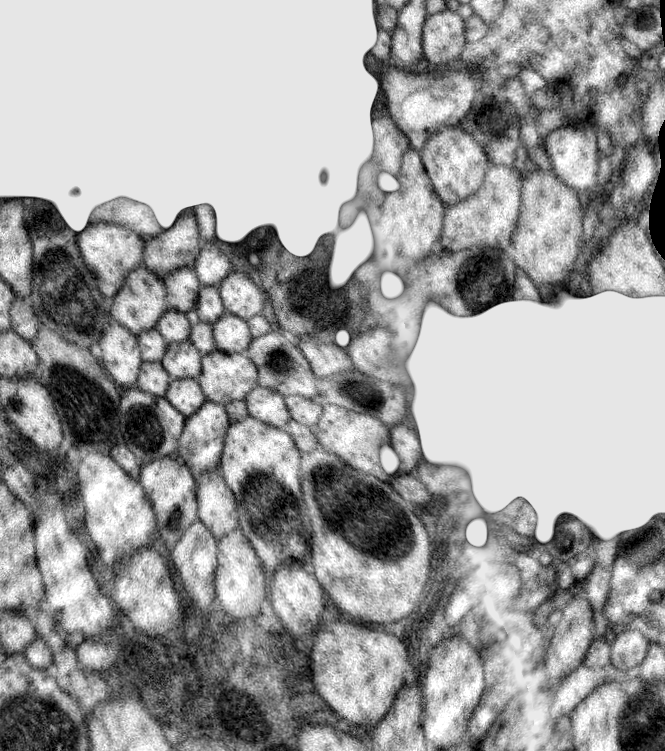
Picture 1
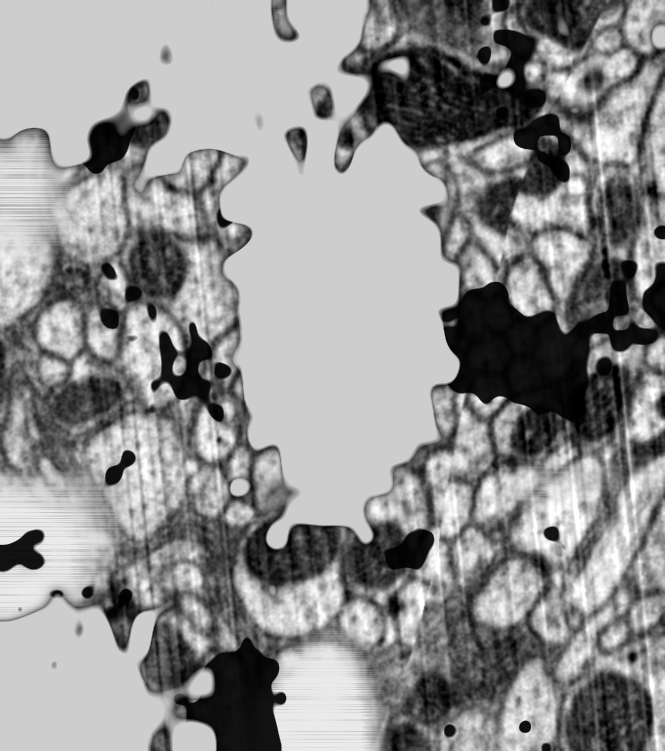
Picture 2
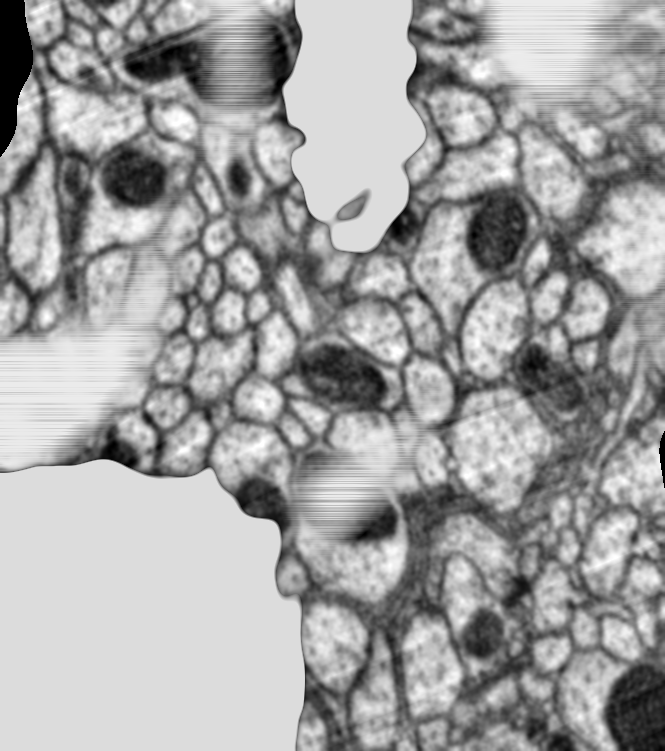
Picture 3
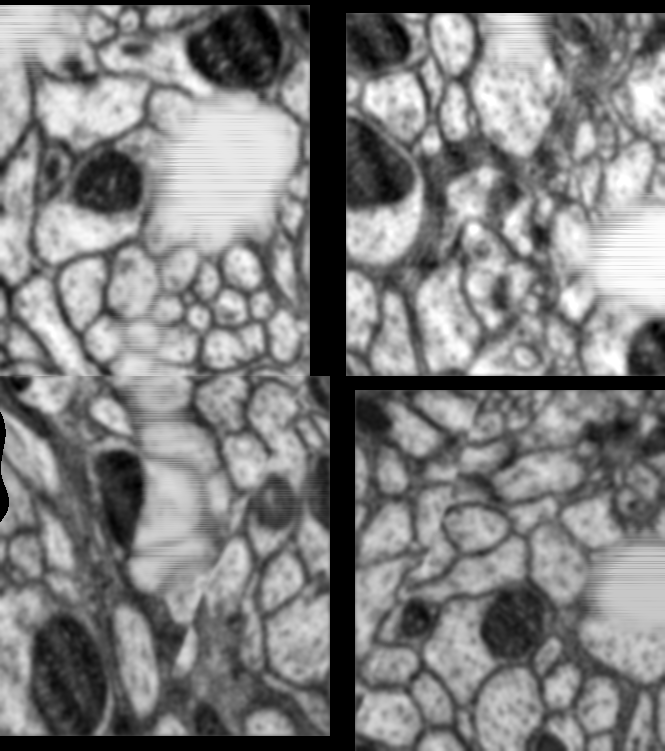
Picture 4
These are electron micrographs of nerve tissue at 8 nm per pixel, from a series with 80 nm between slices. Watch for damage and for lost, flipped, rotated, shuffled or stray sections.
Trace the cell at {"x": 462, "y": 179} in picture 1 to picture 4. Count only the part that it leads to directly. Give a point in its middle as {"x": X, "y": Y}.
{"x": 477, "y": 529}

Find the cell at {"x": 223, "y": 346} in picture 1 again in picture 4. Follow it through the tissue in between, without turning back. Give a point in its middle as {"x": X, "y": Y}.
{"x": 231, "y": 309}

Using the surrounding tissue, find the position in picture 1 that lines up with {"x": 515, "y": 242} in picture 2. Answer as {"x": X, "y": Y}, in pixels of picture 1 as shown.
{"x": 156, "y": 248}

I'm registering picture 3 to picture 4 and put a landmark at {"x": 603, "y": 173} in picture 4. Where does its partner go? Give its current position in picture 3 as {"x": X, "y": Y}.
{"x": 584, "y": 531}

